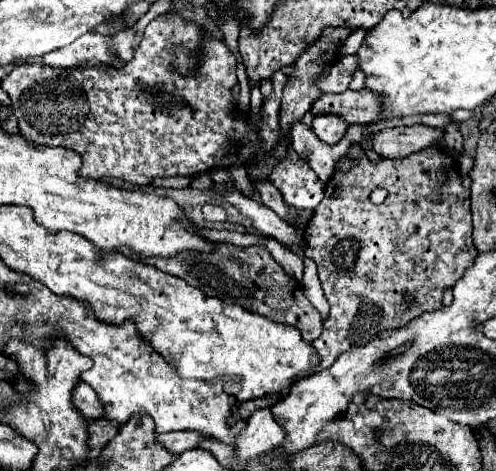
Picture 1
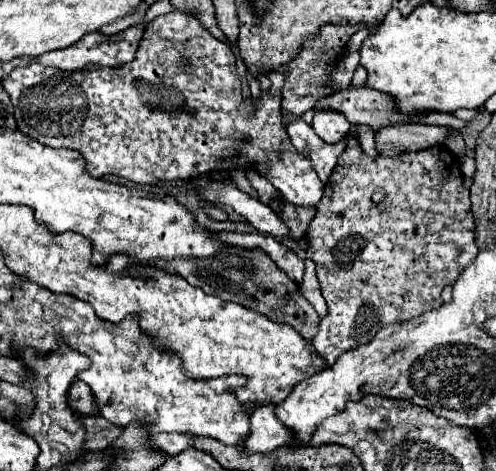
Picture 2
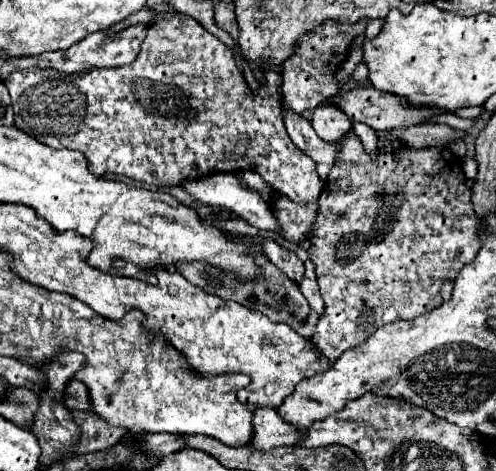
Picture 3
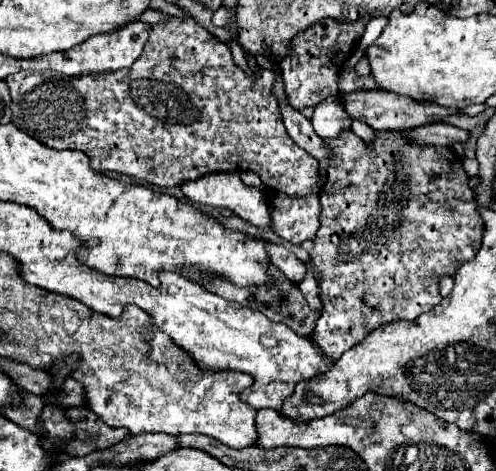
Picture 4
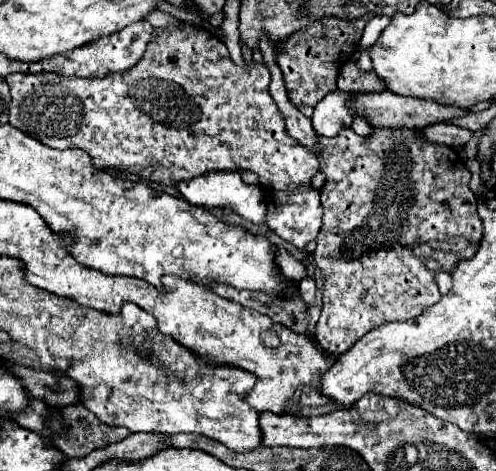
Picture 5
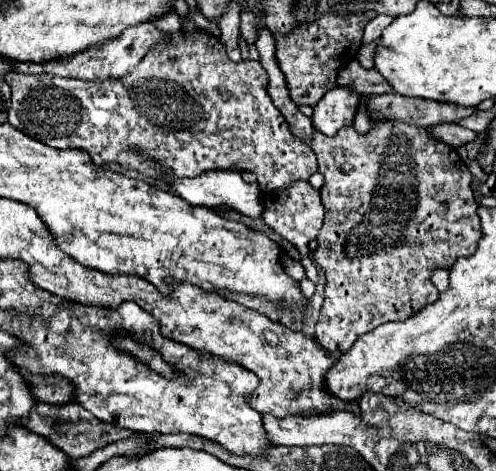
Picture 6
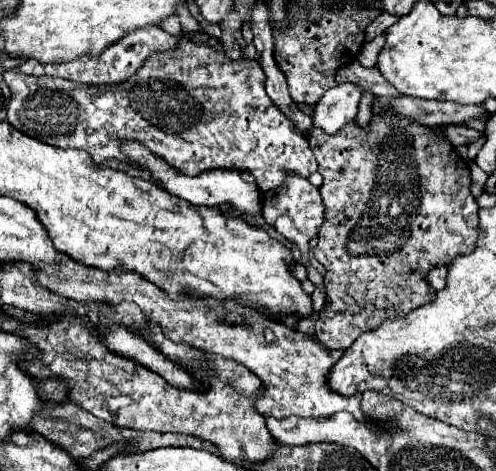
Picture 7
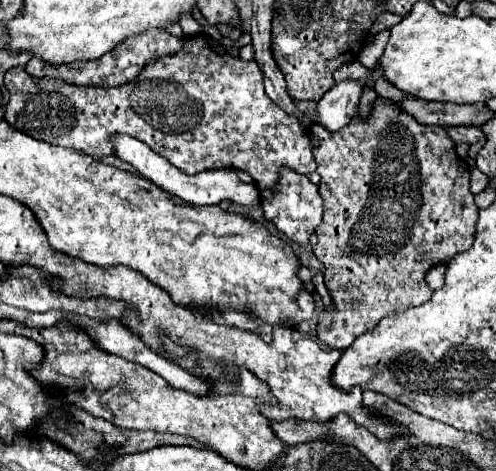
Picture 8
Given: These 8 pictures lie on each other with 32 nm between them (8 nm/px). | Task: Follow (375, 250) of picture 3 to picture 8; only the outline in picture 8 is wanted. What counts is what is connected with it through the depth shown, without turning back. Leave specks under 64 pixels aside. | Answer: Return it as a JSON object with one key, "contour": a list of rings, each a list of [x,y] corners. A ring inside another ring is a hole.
{"contour":[[[376,98],[374,106],[372,106],[372,114],[366,122],[360,122],[358,116],[354,116],[344,128],[340,128],[338,132],[328,132],[326,128],[314,124],[310,128],[310,140],[312,140],[312,150],[314,150],[314,158],[318,162],[318,174],[322,176],[320,182],[320,196],[324,200],[324,220],[322,224],[316,228],[316,246],[314,246],[314,256],[324,264],[324,284],[332,296],[332,304],[334,304],[334,312],[324,314],[324,318],[318,320],[318,338],[328,344],[330,348],[338,348],[338,350],[346,350],[362,332],[372,330],[382,316],[388,314],[400,314],[406,312],[408,308],[420,306],[424,302],[430,300],[432,290],[428,288],[424,276],[432,266],[438,264],[446,264],[452,260],[452,256],[466,252],[468,246],[472,246],[474,242],[474,232],[476,232],[476,220],[478,220],[478,206],[474,204],[474,196],[470,192],[470,168],[464,160],[458,158],[456,150],[454,150],[454,142],[450,140],[450,136],[446,134],[446,130],[442,126],[424,126],[424,124],[416,124],[416,120],[412,120],[412,116],[408,116],[406,112],[400,112],[396,108],[394,102],[390,100],[380,100]]]}

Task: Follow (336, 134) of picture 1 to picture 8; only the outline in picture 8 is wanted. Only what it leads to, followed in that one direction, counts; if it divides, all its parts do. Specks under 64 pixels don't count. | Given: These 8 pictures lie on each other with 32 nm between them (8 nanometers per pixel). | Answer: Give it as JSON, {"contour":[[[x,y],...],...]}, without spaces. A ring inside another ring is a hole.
{"contour":[[[344,80],[332,86],[316,106],[316,124],[328,128],[328,132],[338,132],[358,114],[360,94],[362,84],[354,80]]]}

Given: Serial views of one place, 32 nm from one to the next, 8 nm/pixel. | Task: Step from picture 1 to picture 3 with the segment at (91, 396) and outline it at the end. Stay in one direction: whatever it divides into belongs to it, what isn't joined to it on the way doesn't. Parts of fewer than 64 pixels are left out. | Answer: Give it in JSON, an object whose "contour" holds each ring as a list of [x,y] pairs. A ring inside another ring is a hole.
{"contour":[[[72,380],[66,388],[64,404],[70,410],[92,410],[92,404],[88,404],[88,388],[86,384],[80,384],[80,380]]]}

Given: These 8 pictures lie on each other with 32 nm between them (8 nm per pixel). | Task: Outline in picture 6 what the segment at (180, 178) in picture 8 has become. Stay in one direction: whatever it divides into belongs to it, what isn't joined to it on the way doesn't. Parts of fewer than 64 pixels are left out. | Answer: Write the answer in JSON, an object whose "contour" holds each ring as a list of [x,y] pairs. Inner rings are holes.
{"contour":[[[212,170],[212,172],[204,172],[196,178],[182,178],[182,180],[172,180],[170,182],[174,194],[178,194],[180,198],[184,198],[188,204],[194,206],[206,206],[206,208],[216,208],[216,206],[230,206],[236,212],[248,216],[248,218],[262,218],[264,212],[264,194],[260,192],[260,186],[254,184],[246,184],[240,176],[240,172],[236,170]]]}

